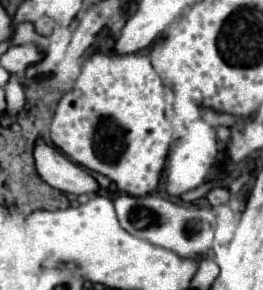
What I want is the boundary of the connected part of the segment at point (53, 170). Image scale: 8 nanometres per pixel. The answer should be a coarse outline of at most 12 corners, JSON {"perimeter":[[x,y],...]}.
{"perimeter":[[42,138],[32,156],[40,178],[66,194],[92,194],[96,180]]}

